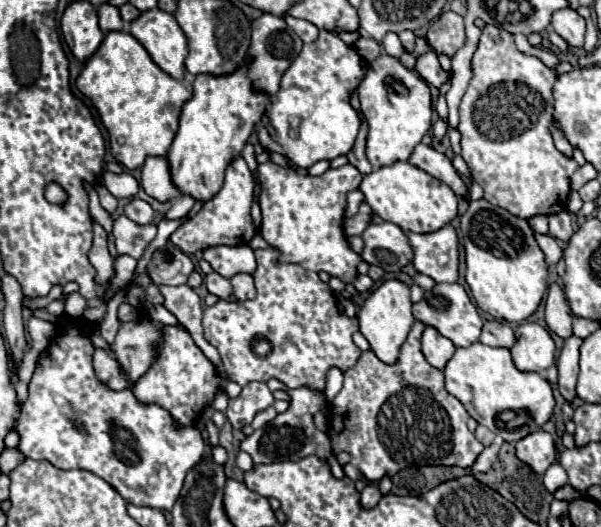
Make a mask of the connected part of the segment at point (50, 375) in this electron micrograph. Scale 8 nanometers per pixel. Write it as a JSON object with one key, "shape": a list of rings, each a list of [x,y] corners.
{"shape":[[[68,328],[64,334],[58,334],[50,346],[46,348],[44,354],[38,356],[38,362],[36,362],[36,370],[32,374],[32,380],[28,384],[28,400],[24,402],[22,406],[22,412],[20,412],[20,418],[18,418],[18,424],[16,424],[16,432],[20,436],[20,444],[18,444],[18,450],[26,456],[26,458],[32,458],[32,460],[48,460],[50,464],[54,464],[56,468],[62,468],[62,470],[72,470],[72,468],[82,468],[82,470],[88,470],[88,472],[94,472],[96,476],[100,476],[102,480],[106,480],[110,486],[114,486],[114,490],[130,504],[136,504],[136,506],[150,506],[150,508],[158,508],[158,510],[172,510],[174,502],[178,500],[178,494],[182,490],[182,484],[184,484],[184,478],[186,478],[186,472],[190,468],[194,468],[202,454],[204,454],[204,440],[200,436],[200,430],[196,426],[178,426],[176,420],[170,416],[168,410],[164,410],[162,406],[158,404],[142,404],[134,398],[132,390],[110,390],[106,384],[102,384],[94,372],[94,366],[92,366],[92,354],[94,354],[94,346],[90,342],[90,336],[88,334],[82,334],[78,328]]]}

